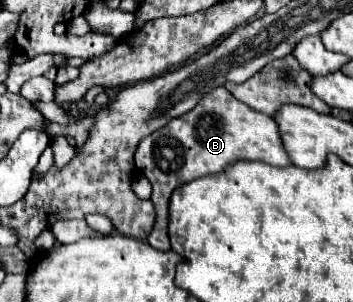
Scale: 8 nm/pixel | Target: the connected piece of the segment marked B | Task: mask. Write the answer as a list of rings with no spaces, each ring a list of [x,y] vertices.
[[[225,87],[213,89],[195,109],[155,131],[149,143],[143,141],[143,153],[135,155],[135,167],[153,185],[151,203],[155,207],[155,225],[147,237],[149,245],[163,251],[171,249],[167,235],[169,199],[177,187],[205,175],[221,173],[237,161],[263,161],[273,167],[291,165],[275,119],[237,101]]]

